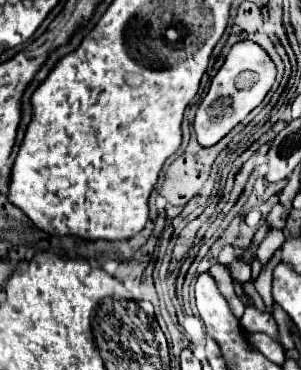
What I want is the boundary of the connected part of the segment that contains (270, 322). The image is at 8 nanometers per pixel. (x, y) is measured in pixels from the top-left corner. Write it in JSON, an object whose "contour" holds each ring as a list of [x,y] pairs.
{"contour":[[[246,307],[246,313],[242,317],[242,327],[244,327],[246,335],[262,331],[262,333],[270,335],[272,339],[278,339],[278,329],[276,329],[274,317],[268,313],[260,313],[256,307]]]}

